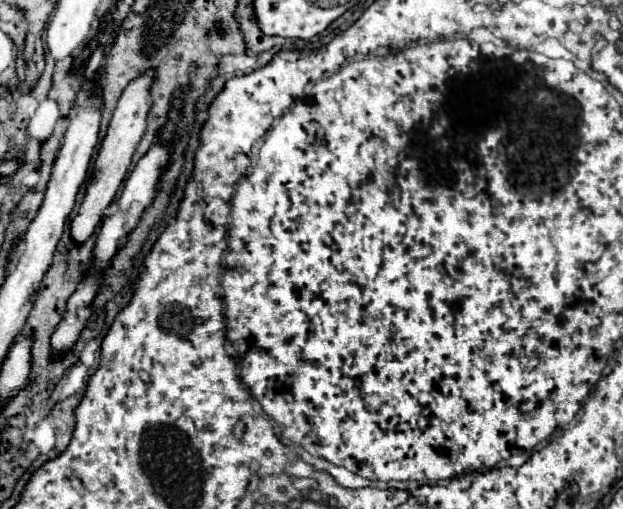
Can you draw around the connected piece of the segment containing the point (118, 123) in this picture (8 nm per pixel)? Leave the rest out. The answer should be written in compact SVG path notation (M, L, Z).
M146 73L146 75L138 77L138 81L132 81L124 89L124 93L122 93L122 97L120 97L120 101L118 101L118 105L116 105L116 109L112 113L112 119L108 123L108 131L106 131L106 135L104 135L104 139L100 143L100 149L98 149L98 157L96 157L96 163L94 163L92 177L86 183L86 193L84 193L82 205L80 205L78 213L76 213L76 217L72 217L72 221L70 221L70 239L72 239L74 245L82 245L82 243L86 243L90 239L90 235L96 231L102 217L106 215L106 209L114 201L120 183L126 177L132 153L134 153L136 145L140 143L142 133L146 129L150 83L152 83L152 73Z

